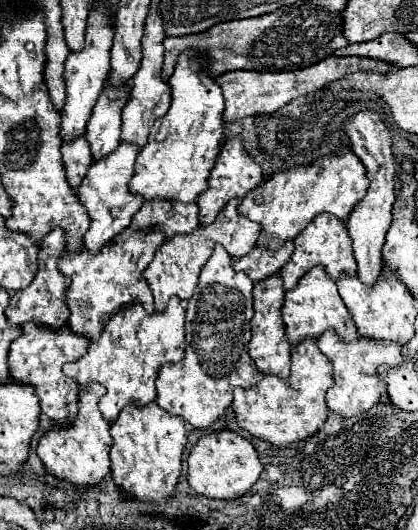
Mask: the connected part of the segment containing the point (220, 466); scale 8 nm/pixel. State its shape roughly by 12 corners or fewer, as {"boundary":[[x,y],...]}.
{"boundary":[[233,431],[193,447],[187,481],[203,497],[239,499],[263,465]]}

